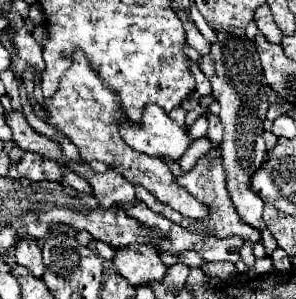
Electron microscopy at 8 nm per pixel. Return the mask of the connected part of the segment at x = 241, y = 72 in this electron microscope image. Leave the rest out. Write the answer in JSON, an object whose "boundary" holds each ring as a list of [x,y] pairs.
{"boundary":[[[218,30],[218,42],[212,44],[212,54],[202,58],[202,72],[208,76],[212,84],[212,96],[220,102],[220,120],[224,126],[224,140],[220,144],[222,148],[222,164],[226,170],[226,184],[228,194],[232,198],[232,204],[240,218],[250,224],[252,228],[258,228],[262,234],[262,246],[266,248],[266,256],[270,256],[278,246],[274,236],[266,230],[266,224],[262,220],[262,208],[264,202],[250,190],[250,176],[256,172],[256,168],[262,166],[266,160],[266,144],[264,144],[264,126],[266,110],[268,110],[268,82],[264,80],[262,64],[256,52],[256,46],[246,38],[244,30]]]}

